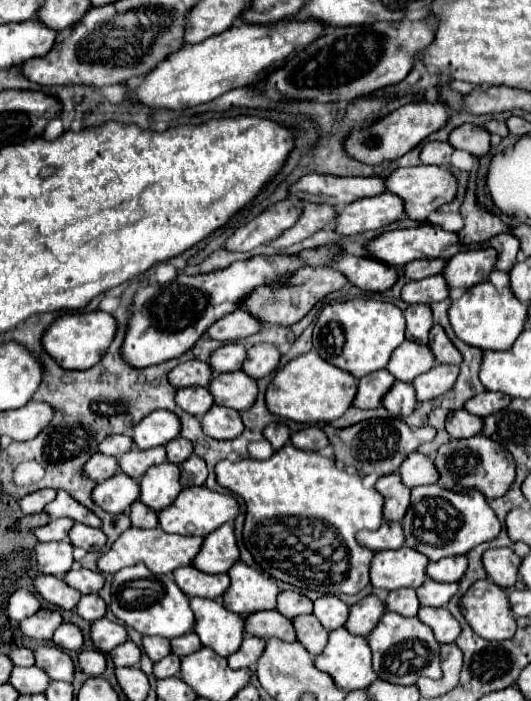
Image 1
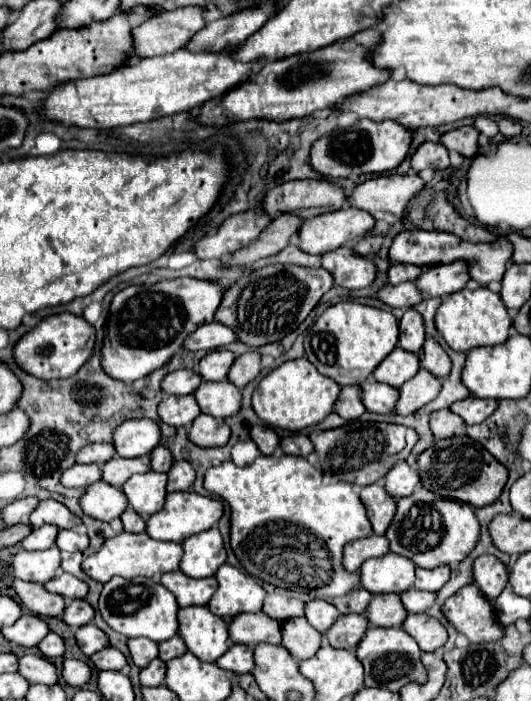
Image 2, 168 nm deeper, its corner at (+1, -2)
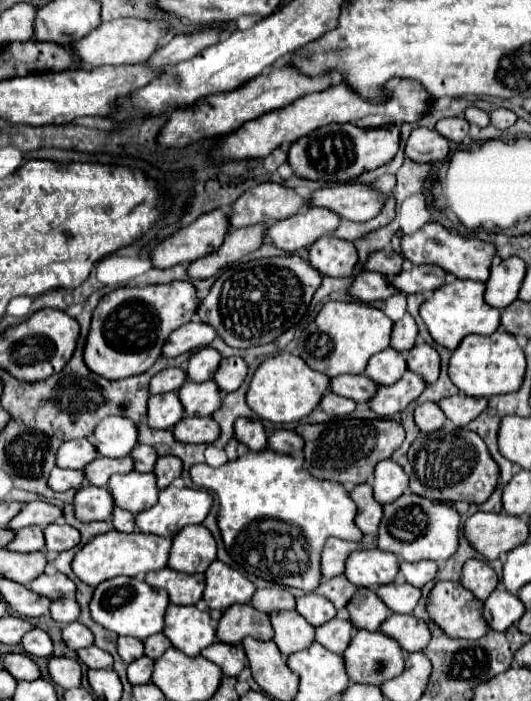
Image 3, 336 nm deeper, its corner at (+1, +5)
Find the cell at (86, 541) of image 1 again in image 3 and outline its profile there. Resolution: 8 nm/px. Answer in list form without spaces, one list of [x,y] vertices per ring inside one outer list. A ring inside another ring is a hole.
[[[51,523],[43,529],[45,547],[51,551],[67,551],[79,543],[79,531],[67,523]]]

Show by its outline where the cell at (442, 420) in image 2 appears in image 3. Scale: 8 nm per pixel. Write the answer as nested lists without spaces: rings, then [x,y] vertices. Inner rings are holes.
[[[423,403],[415,409],[413,413],[415,423],[421,431],[429,433],[429,431],[437,431],[443,423],[445,423],[445,415],[441,415],[441,409],[437,403]]]

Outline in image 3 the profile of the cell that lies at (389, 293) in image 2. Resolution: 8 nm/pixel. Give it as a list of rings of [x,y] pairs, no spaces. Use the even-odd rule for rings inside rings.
[[[363,271],[353,279],[347,293],[351,297],[363,301],[363,303],[371,303],[371,301],[377,301],[377,299],[387,299],[387,297],[399,293],[399,291],[393,289],[393,285],[389,285],[387,277],[383,277],[381,273]]]

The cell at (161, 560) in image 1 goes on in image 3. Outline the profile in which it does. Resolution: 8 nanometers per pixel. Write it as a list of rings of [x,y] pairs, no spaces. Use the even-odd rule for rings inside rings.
[[[115,529],[105,533],[105,535],[97,535],[95,539],[91,539],[85,547],[81,547],[71,563],[73,573],[87,585],[95,587],[101,581],[113,579],[117,575],[127,575],[127,577],[135,577],[135,575],[145,575],[149,571],[159,571],[163,567],[167,567],[167,559],[169,559],[169,545],[171,539],[165,537],[157,537],[157,535],[145,535],[141,531],[133,531],[133,533],[117,533]]]

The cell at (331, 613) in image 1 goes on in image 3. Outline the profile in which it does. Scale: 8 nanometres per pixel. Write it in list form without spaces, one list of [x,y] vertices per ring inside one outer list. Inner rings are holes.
[[[307,593],[303,597],[297,599],[297,613],[303,615],[313,627],[319,627],[327,621],[331,621],[335,617],[335,607],[329,599],[325,599],[323,595],[317,593]]]

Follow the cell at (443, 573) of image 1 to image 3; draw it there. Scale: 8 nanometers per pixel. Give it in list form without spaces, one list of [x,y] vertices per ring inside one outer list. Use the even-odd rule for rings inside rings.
[[[401,561],[399,563],[399,573],[401,577],[413,585],[413,587],[423,587],[425,583],[429,583],[435,573],[437,573],[437,563],[433,561],[415,561],[415,563],[407,563]]]

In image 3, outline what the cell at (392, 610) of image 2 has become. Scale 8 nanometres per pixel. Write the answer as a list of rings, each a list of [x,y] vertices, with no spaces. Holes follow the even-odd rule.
[[[359,589],[345,605],[345,609],[353,627],[367,631],[377,631],[379,625],[387,619],[389,611],[385,605],[381,605],[381,599],[373,593],[373,589]]]

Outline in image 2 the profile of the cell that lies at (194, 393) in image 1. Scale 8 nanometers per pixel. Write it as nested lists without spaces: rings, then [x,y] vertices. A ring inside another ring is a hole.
[[[193,394],[165,396],[159,404],[159,416],[169,426],[189,426],[199,416],[199,404]]]

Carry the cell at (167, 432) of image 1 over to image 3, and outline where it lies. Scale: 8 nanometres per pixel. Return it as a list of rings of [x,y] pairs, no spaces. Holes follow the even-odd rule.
[[[105,417],[95,427],[93,445],[103,457],[125,457],[137,445],[137,427],[127,417]]]

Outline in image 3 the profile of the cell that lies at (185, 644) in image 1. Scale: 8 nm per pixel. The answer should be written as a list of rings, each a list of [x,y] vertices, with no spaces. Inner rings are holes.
[[[155,633],[155,635],[147,637],[147,639],[143,641],[143,645],[145,645],[145,651],[143,651],[143,653],[145,653],[149,659],[161,657],[161,653],[165,653],[165,649],[171,647],[171,645],[169,645],[169,639],[163,637],[163,633]]]

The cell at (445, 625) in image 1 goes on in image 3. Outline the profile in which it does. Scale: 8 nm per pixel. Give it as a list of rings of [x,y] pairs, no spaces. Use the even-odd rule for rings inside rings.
[[[393,615],[381,623],[381,631],[395,639],[403,651],[415,653],[423,651],[429,643],[429,627],[425,621],[415,619],[413,615]]]

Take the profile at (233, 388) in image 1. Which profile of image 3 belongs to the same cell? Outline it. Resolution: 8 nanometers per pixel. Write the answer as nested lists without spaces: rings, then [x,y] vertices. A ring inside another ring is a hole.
[[[185,381],[185,385],[179,389],[179,399],[185,409],[187,417],[207,417],[221,405],[221,391],[213,381],[205,383],[193,383]]]

